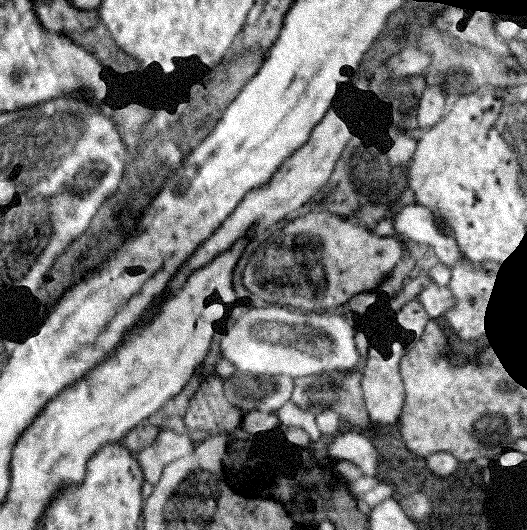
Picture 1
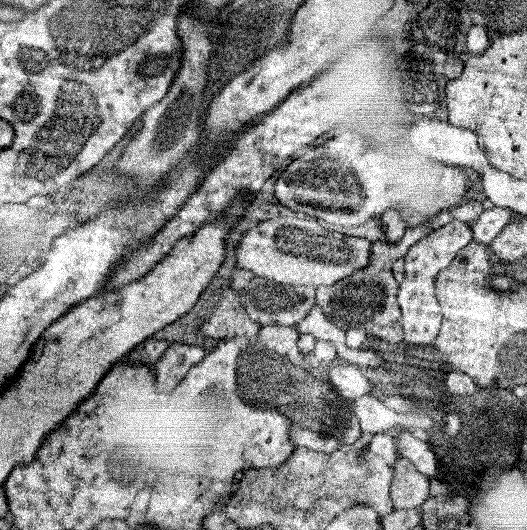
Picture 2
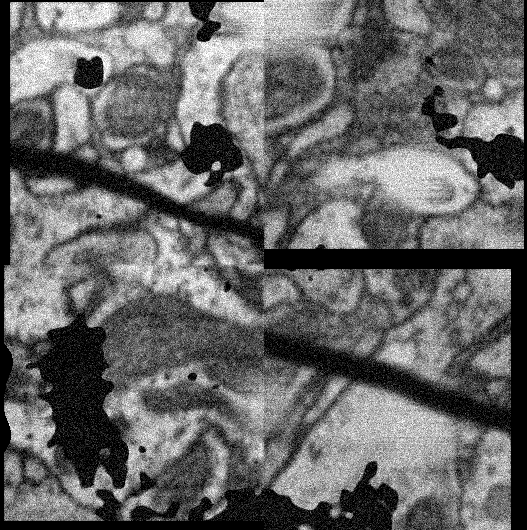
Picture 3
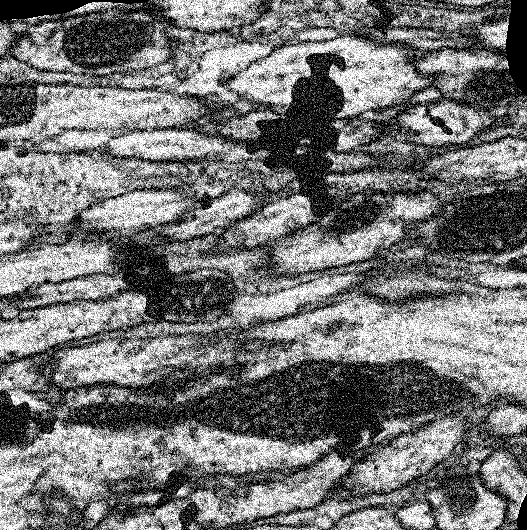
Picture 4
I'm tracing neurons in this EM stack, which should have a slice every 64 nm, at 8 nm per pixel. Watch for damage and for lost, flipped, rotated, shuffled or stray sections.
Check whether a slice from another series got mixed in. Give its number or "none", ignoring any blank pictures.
4

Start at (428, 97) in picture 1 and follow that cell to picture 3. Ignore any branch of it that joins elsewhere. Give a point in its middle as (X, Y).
(492, 90)

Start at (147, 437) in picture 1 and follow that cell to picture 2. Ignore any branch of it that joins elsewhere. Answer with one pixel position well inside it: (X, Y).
(150, 352)

